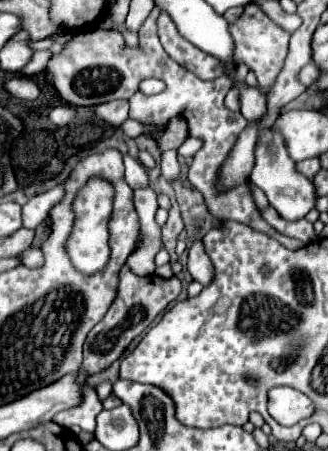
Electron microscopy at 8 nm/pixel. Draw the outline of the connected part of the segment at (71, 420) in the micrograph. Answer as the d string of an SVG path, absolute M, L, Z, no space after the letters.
M85 387L85 393L81 393L81 403L56 414L53 421L61 427L73 427L79 425L83 431L93 433L95 431L95 417L103 409L97 393L93 387Z

